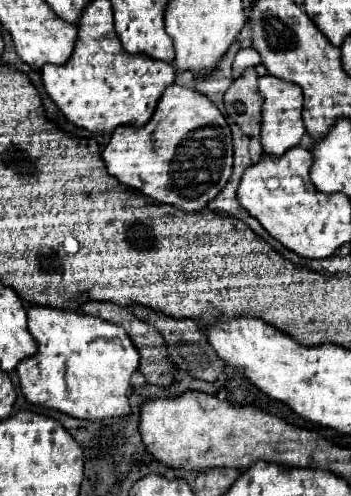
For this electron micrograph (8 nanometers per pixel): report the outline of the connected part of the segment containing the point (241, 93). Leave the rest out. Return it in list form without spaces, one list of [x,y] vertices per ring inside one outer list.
[[[253,67],[245,69],[241,77],[233,81],[225,93],[225,113],[239,125],[239,129],[249,137],[259,137],[261,131],[261,105],[263,97],[257,87],[257,71]]]

